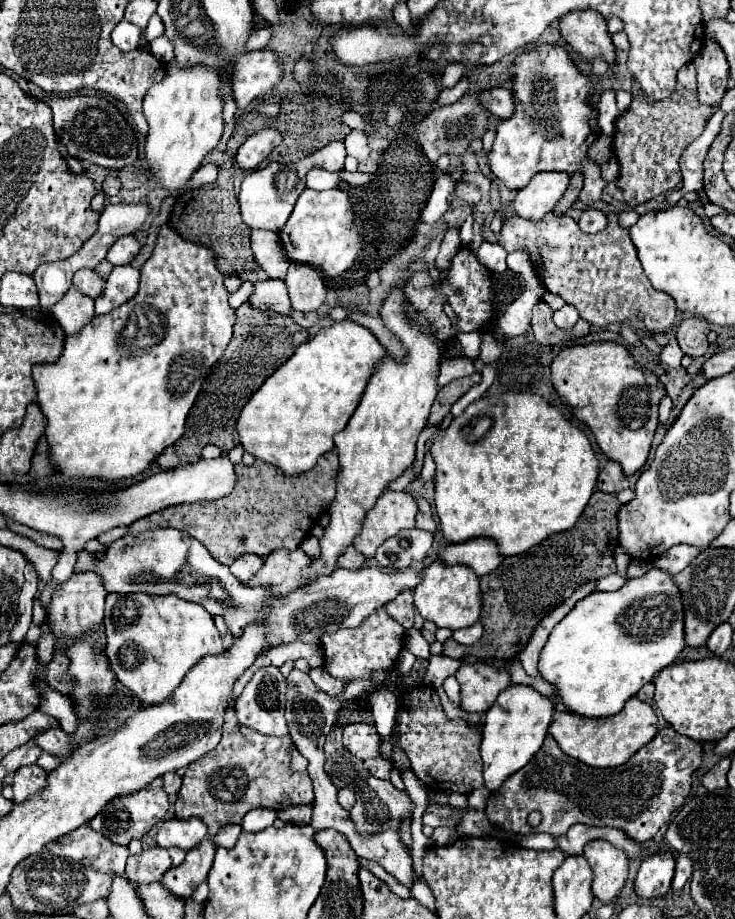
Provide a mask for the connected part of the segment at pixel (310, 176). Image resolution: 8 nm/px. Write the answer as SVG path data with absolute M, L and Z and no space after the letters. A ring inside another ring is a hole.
M311 169L307 173L307 187L311 187L311 189L333 189L341 183L343 183L341 171L331 173L325 169Z

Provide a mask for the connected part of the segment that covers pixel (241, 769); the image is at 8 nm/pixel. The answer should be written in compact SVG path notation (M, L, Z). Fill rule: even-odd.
M229 707L225 711L223 737L219 745L185 769L183 787L175 803L177 819L197 817L207 825L209 833L215 835L219 827L227 823L241 823L243 815L257 807L281 811L291 805L311 805L313 783L307 773L289 769L289 749L291 739L287 737L267 737L249 727L241 727L241 723L237 723L235 709Z

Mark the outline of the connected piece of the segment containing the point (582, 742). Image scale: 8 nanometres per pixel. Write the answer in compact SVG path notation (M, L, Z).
M631 697L625 703L623 711L619 711L613 717L593 719L571 711L563 711L549 725L549 735L557 741L561 751L591 767L623 765L633 753L637 753L645 743L649 743L655 737L655 733L657 733L657 715L653 707L639 701L637 697Z

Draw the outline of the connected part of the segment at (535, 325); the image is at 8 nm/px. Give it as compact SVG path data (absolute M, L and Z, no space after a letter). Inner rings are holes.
M539 301L533 307L531 329L533 329L535 339L539 341L539 345L543 345L543 347L555 347L555 345L563 345L563 343L567 343L571 339L585 337L589 333L589 323L585 323L583 319L579 319L573 329L559 329L553 323L553 309L545 301Z

